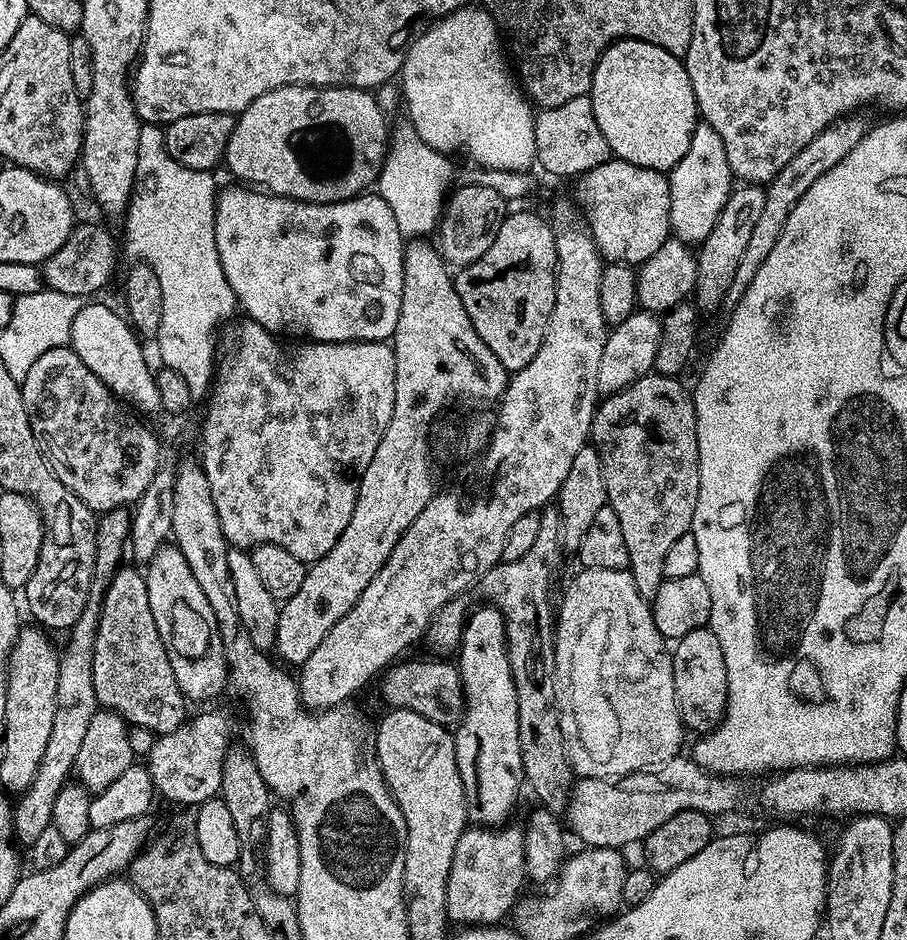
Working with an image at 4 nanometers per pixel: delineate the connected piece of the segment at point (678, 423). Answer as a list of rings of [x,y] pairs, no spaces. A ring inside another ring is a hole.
[[[649,374],[638,378],[630,386],[623,388],[621,392],[616,392],[613,396],[605,396],[597,403],[596,413],[592,416],[592,435],[591,443],[594,445],[596,453],[602,462],[602,482],[606,486],[608,495],[607,507],[618,514],[618,522],[622,526],[622,535],[626,541],[626,554],[628,555],[627,571],[631,572],[634,578],[634,586],[646,598],[651,598],[662,581],[662,565],[666,554],[670,551],[672,543],[682,534],[692,530],[692,519],[694,518],[694,506],[698,502],[698,482],[700,481],[700,459],[698,458],[698,434],[696,433],[696,403],[692,400],[692,392],[684,389],[680,385],[681,381],[675,376],[662,376],[659,374]]]

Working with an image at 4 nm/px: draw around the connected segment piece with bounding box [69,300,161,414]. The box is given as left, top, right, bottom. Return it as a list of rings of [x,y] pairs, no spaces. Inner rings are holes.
[[[92,300],[83,303],[74,316],[69,345],[86,366],[108,387],[125,405],[131,406],[137,413],[161,411],[158,398],[158,386],[153,369],[148,369],[148,360],[144,357],[143,344],[131,324],[117,310]]]

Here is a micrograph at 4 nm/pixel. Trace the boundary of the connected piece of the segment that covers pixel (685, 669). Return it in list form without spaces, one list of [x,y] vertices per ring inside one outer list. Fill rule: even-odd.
[[[711,628],[690,630],[682,639],[675,641],[671,649],[674,666],[674,694],[678,698],[678,710],[689,733],[713,732],[724,717],[728,701],[726,686],[726,658],[722,658],[722,642],[714,638]]]

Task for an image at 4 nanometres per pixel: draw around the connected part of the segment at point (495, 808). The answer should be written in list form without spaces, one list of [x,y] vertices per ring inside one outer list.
[[[481,603],[481,608],[473,607],[469,611],[467,620],[464,621],[464,633],[460,636],[460,646],[458,649],[458,667],[460,677],[462,678],[462,686],[464,687],[464,714],[460,717],[454,728],[456,737],[456,757],[458,758],[458,774],[462,778],[462,786],[466,794],[466,806],[468,807],[468,819],[476,826],[500,826],[505,823],[504,820],[516,808],[516,799],[520,796],[520,784],[525,783],[524,767],[522,766],[522,750],[518,746],[518,690],[514,686],[514,674],[510,670],[510,658],[508,657],[508,635],[506,634],[506,626],[504,625],[504,616],[497,608],[493,608],[491,604]]]

